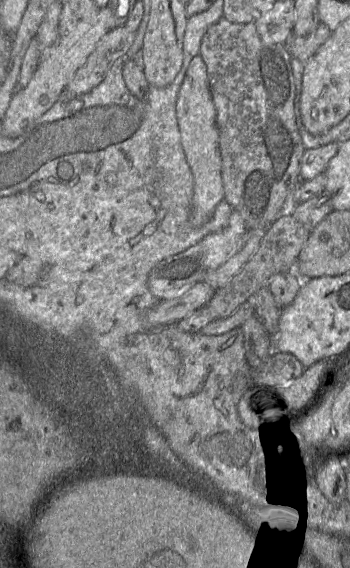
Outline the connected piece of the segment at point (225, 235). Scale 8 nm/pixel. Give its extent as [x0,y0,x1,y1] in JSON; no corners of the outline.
[148,211,248,300]

